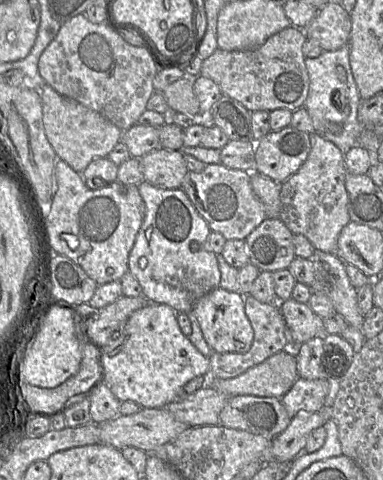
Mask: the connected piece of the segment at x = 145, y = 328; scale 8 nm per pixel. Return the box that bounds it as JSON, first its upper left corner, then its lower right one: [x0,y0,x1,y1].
[100,303,210,408]

